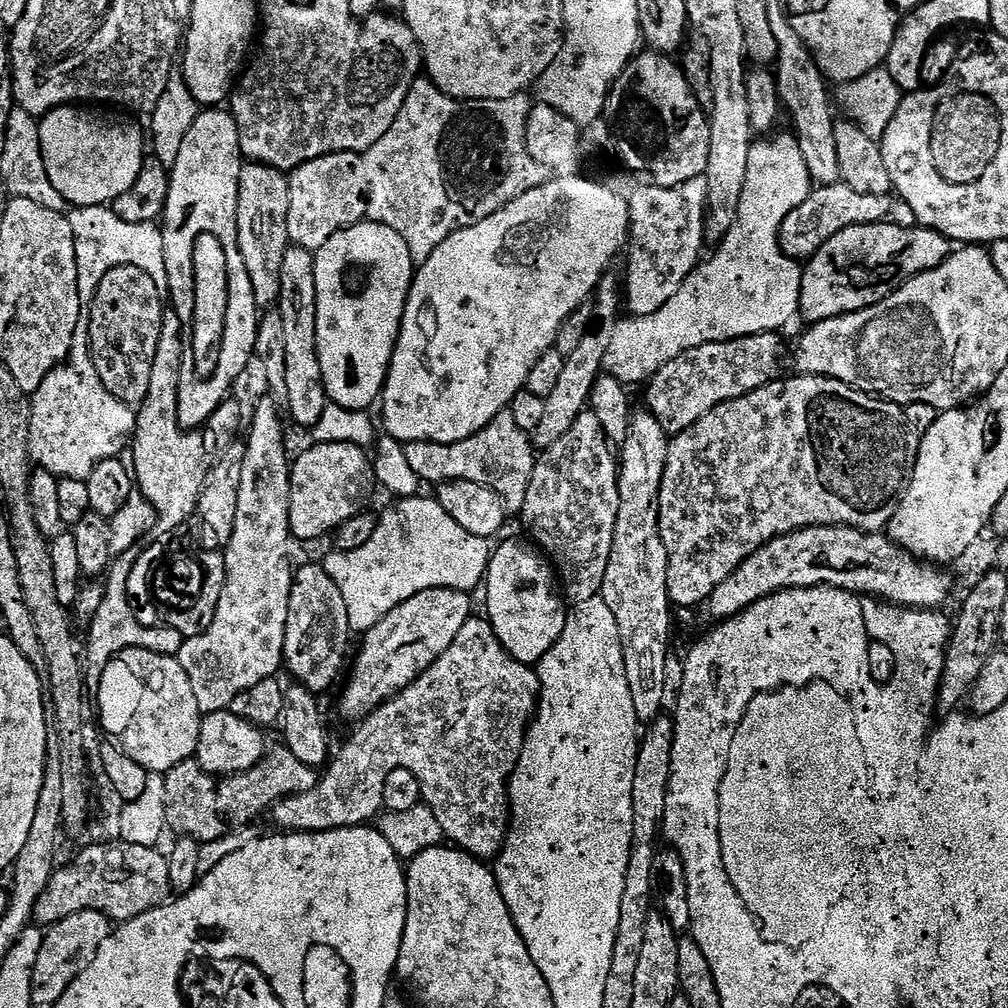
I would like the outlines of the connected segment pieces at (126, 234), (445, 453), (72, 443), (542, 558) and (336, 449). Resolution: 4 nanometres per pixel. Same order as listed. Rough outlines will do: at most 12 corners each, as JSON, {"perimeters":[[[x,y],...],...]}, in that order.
{"perimeters":[[[111,207],[71,213],[81,301],[118,266],[167,285],[155,223],[131,224]],[[511,410],[457,444],[404,444],[421,481],[529,495],[538,452]],[[73,355],[31,393],[41,469],[87,481],[137,413]],[[527,539],[495,545],[486,616],[536,666],[570,608],[553,561]],[[313,443],[294,464],[292,534],[335,533],[378,491],[361,445]]]}

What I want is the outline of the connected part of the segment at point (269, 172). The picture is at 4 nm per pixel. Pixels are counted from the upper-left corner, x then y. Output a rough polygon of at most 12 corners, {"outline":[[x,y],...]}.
{"outline":[[243,169],[238,234],[259,305],[282,289],[294,184]]}

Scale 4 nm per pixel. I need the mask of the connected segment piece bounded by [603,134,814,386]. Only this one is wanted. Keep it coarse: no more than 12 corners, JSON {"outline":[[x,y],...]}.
{"outline":[[795,135],[753,143],[736,221],[603,371],[647,381],[703,344],[779,333],[801,265],[780,227],[813,191]]}

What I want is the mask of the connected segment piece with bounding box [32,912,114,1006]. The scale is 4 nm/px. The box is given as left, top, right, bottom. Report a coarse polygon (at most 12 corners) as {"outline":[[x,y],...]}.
{"outline":[[101,912],[51,925],[32,998],[54,1006],[114,931]]}

